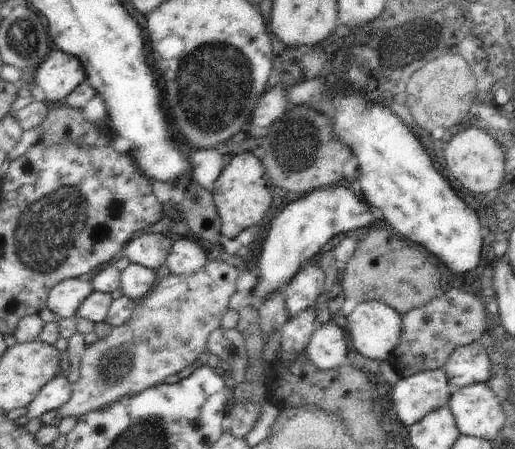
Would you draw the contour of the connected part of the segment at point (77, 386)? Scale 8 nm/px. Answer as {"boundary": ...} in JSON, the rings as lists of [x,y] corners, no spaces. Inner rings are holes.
{"boundary":[[[222,260],[207,262],[191,275],[169,275],[143,296],[134,307],[131,317],[119,327],[114,327],[108,337],[86,346],[81,359],[80,377],[73,384],[71,397],[58,410],[64,417],[81,417],[90,411],[112,404],[118,399],[164,383],[168,376],[178,374],[196,358],[206,352],[207,338],[221,326],[221,320],[229,309],[229,302],[236,290],[240,269]]]}

